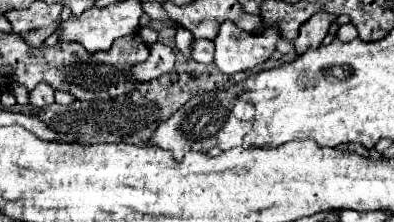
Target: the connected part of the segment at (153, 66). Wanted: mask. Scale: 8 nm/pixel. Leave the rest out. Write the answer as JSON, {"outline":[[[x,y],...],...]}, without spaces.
{"outline":[[[155,43],[151,45],[151,55],[147,57],[147,61],[143,61],[141,65],[135,65],[129,71],[129,81],[133,83],[145,83],[151,79],[157,79],[165,73],[169,73],[175,65],[175,53],[165,47],[163,43]]]}

